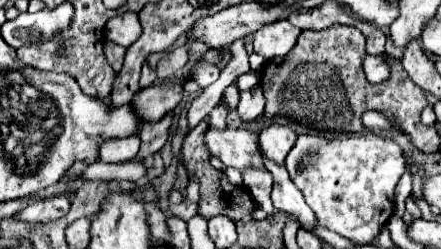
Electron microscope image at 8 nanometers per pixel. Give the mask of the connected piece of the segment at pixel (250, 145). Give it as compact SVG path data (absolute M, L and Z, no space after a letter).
M209 127L205 143L211 155L219 157L225 167L235 167L239 171L245 171L249 167L259 167L259 169L265 167L259 139L255 133L247 129L215 131L213 127Z

